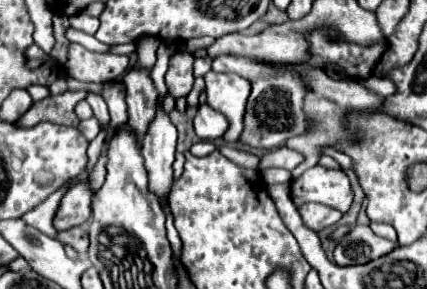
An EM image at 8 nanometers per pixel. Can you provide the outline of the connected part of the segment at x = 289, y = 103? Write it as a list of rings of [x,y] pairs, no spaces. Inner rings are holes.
[[[234,55],[216,57],[212,61],[212,71],[242,75],[252,85],[252,93],[250,93],[250,99],[246,105],[246,115],[244,115],[242,139],[238,139],[242,145],[270,151],[270,149],[284,145],[290,137],[294,137],[306,129],[306,117],[302,113],[304,87],[298,79],[294,79],[294,75],[288,75],[288,71],[274,69],[272,65],[266,65],[262,61],[234,57]]]

